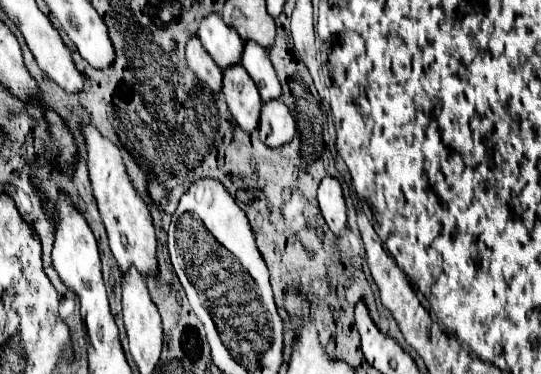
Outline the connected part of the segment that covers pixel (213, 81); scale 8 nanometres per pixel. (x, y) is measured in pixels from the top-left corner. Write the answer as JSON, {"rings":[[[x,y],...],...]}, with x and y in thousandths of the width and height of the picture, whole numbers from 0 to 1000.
{"rings":[[[357,94],[346,110],[346,131],[342,136],[346,136],[346,174],[364,201],[364,211],[375,217],[375,222],[383,222],[394,243],[409,243],[409,195],[412,190],[383,147],[383,136],[368,115],[368,99],[364,94]]]}

